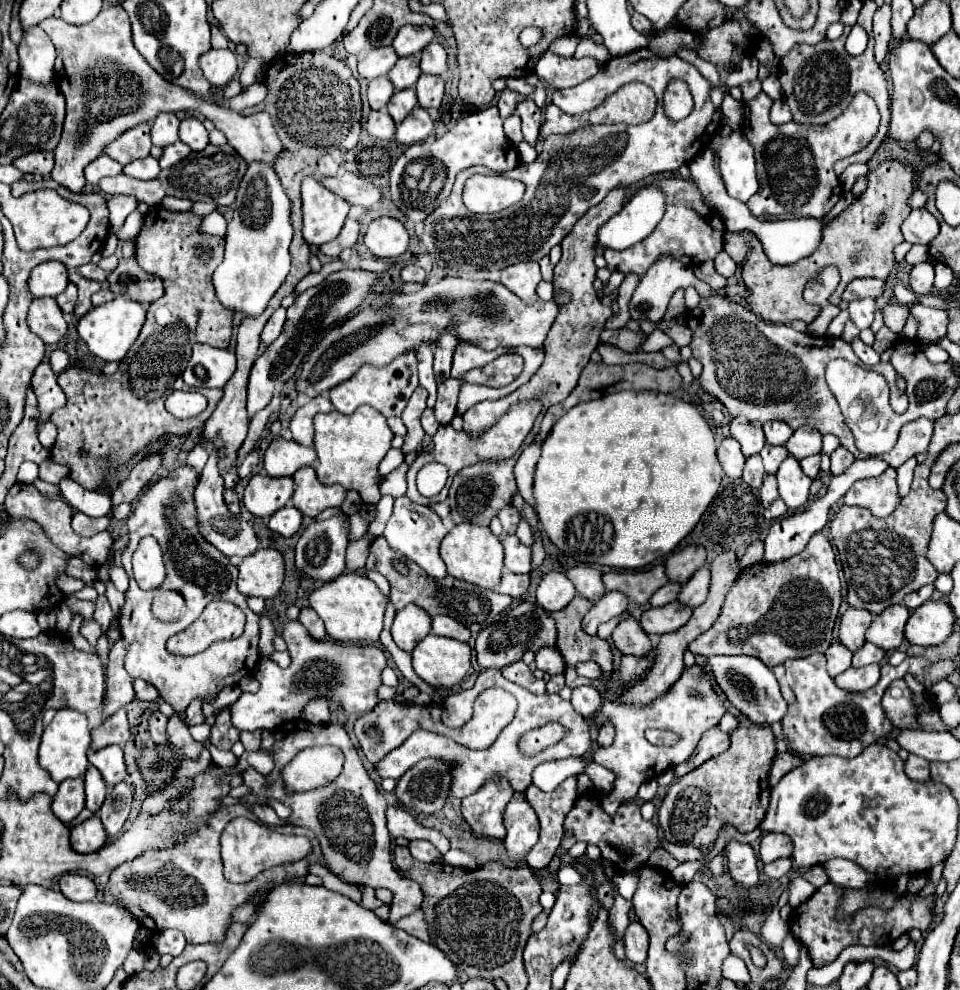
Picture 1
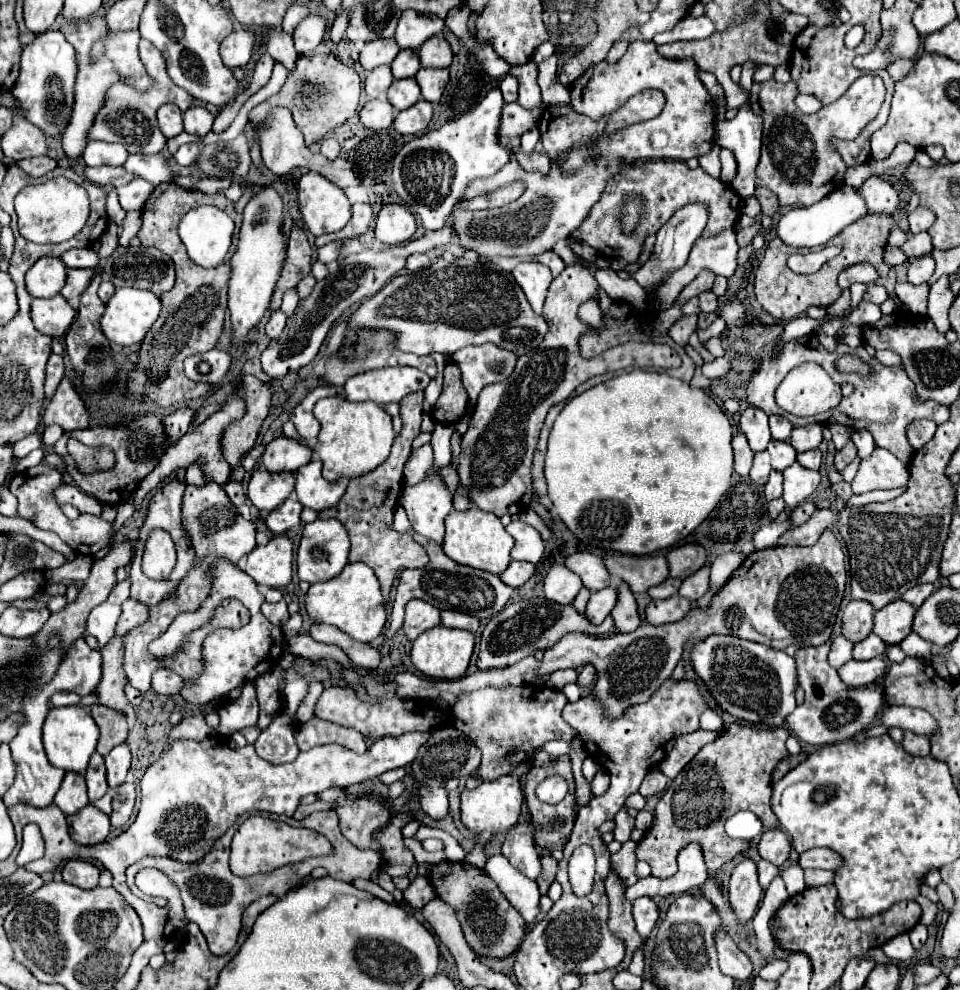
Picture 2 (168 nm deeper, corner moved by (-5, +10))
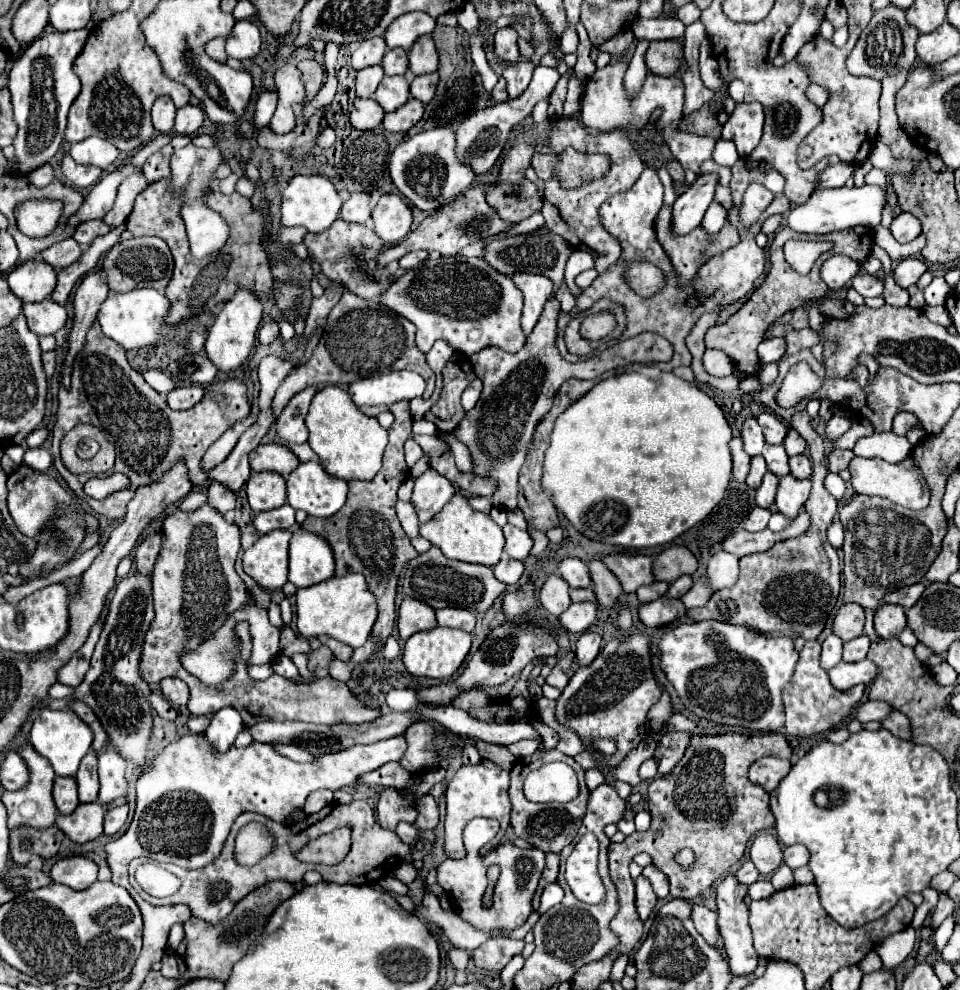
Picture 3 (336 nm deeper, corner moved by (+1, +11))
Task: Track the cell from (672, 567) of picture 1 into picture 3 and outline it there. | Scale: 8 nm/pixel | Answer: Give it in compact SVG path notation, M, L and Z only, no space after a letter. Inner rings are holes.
M670 546L654 558L652 572L656 580L672 584L684 574L694 574L696 568L698 568L698 562L686 546Z

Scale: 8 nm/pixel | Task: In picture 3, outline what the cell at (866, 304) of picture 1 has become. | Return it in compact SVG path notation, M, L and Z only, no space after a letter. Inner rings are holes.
M858 272L858 274L852 278L852 288L854 288L856 292L860 292L864 298L868 298L868 296L882 296L884 282L878 280L874 274Z

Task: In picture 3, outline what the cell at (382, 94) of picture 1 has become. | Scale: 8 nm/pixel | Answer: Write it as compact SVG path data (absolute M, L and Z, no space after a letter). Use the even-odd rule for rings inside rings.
M372 66L372 68L360 70L356 76L356 96L360 96L360 98L374 96L382 78L384 78L382 66Z

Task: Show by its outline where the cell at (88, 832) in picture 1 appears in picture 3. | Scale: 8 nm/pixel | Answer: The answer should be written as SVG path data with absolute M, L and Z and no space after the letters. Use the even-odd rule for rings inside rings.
M92 802L92 804L80 804L72 814L56 816L56 826L76 844L86 844L102 834L102 818L104 818L104 806Z

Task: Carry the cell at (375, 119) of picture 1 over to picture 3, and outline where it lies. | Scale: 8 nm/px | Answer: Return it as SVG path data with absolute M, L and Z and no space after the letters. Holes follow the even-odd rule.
M356 98L350 110L350 122L358 130L372 130L382 124L384 110L372 98Z

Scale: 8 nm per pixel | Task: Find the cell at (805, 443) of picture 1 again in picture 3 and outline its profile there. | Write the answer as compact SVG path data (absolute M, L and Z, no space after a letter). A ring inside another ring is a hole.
M790 428L790 432L788 432L786 438L784 438L784 448L786 448L786 454L788 454L788 456L804 454L804 450L806 450L806 440L804 440L798 432L794 432L794 428Z

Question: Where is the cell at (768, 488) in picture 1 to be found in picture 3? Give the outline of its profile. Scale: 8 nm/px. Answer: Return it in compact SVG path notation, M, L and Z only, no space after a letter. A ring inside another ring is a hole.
M766 472L762 486L756 490L756 504L760 508L770 508L774 504L774 496L776 496L776 488L778 488L778 476L772 472Z

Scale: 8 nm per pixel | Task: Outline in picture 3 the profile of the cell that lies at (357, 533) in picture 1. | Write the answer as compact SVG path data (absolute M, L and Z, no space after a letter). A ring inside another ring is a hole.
M348 574L342 578L332 576L330 580L314 584L310 588L300 588L296 592L298 632L304 638L318 638L322 634L328 634L352 648L358 648L368 640L376 614L376 600L372 598L366 580L360 574Z

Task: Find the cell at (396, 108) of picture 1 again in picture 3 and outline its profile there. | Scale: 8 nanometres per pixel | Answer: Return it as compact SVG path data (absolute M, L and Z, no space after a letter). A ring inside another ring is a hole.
M384 76L374 100L384 108L384 112L394 112L410 98L410 86L404 76Z

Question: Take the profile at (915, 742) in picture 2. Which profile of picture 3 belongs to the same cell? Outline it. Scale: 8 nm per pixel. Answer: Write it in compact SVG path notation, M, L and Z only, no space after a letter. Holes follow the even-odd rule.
M892 710L882 722L880 722L886 730L890 730L894 736L910 740L912 730L910 730L910 720L900 712L900 710Z

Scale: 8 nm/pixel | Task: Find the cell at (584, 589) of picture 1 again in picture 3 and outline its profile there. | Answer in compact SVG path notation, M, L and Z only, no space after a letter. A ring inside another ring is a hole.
M566 558L558 564L558 576L570 584L570 588L590 588L592 580L588 566L578 558Z

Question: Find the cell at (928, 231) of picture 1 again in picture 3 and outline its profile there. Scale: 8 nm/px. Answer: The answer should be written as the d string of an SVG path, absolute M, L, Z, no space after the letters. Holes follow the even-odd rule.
M902 212L890 224L890 232L898 242L910 242L920 234L920 222L918 222L916 216L912 216L908 212Z

